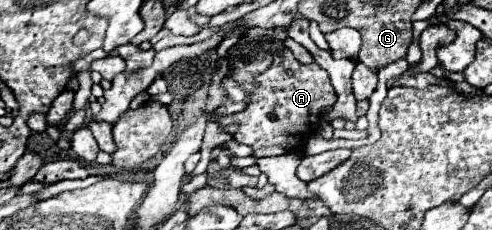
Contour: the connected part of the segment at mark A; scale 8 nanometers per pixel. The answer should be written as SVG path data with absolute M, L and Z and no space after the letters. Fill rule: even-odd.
M286 48L269 69L257 75L255 79L257 81L253 85L237 85L229 75L225 77L225 89L229 91L231 101L243 101L243 95L249 95L249 101L241 113L221 117L219 125L231 125L237 121L239 129L233 137L237 143L249 145L251 149L279 145L289 151L303 151L307 141L305 137L313 135L319 129L323 107L335 103L335 93L329 83L329 75L315 63L301 65ZM287 68L291 69L291 75L285 73L284 69ZM269 105L273 107L273 115L269 115Z

